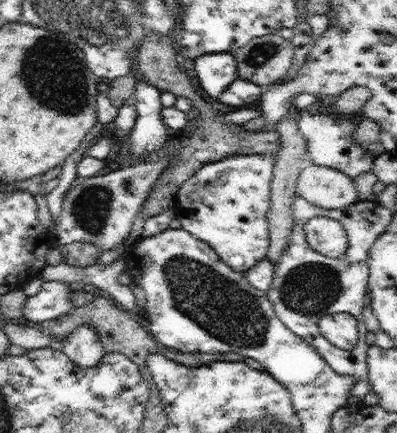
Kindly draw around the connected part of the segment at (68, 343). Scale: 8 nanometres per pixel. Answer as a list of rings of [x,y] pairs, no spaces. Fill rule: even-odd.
[[[82,326],[63,340],[62,352],[75,366],[88,369],[102,361],[104,356],[102,347],[96,328]]]

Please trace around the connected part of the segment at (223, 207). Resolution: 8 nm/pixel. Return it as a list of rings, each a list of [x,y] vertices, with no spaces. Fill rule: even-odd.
[[[234,154],[201,166],[178,187],[173,208],[181,228],[207,242],[232,270],[244,273],[268,254],[267,212],[274,163],[275,156],[271,154]]]

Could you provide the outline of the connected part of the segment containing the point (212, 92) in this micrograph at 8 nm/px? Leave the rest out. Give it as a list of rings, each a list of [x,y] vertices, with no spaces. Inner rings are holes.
[[[230,52],[202,54],[196,57],[194,72],[200,88],[212,98],[219,98],[228,85],[239,77],[236,58]]]

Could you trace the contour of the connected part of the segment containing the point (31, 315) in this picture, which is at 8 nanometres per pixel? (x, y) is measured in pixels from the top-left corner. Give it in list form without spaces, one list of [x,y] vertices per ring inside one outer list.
[[[54,279],[44,281],[40,292],[27,298],[22,316],[28,322],[44,322],[70,314],[74,305],[70,302],[70,283]]]

